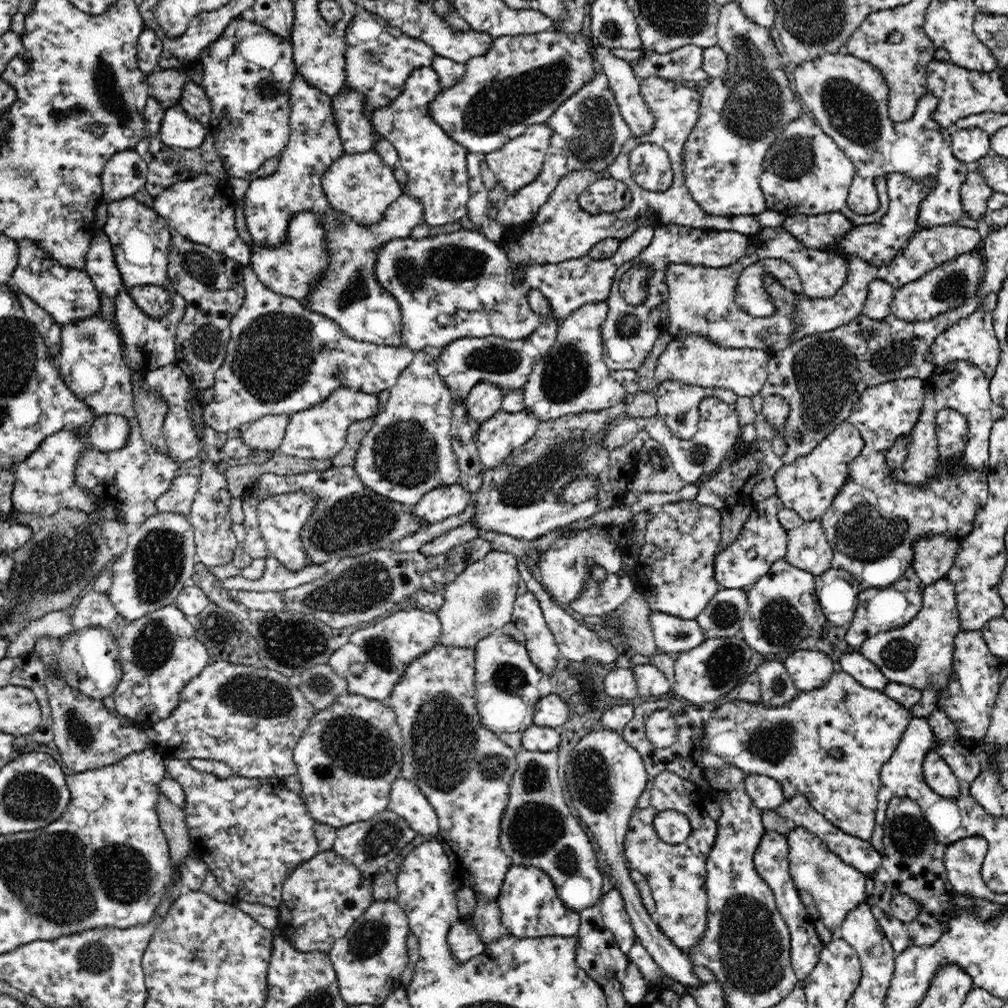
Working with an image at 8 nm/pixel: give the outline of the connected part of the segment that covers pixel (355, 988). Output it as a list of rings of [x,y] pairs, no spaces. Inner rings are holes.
[[[374,900],[364,911],[364,914],[349,928],[343,938],[334,943],[328,955],[337,974],[337,983],[346,1007],[354,1006],[354,1004],[372,1004],[380,1007],[394,989],[402,986],[400,974],[408,966],[406,938],[408,938],[410,932],[409,921],[404,909],[400,907],[396,900]]]

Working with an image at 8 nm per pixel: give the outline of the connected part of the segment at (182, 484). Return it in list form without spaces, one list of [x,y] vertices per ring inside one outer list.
[[[189,473],[176,475],[170,485],[171,489],[166,490],[155,500],[157,512],[173,512],[188,517],[198,487],[198,476]]]

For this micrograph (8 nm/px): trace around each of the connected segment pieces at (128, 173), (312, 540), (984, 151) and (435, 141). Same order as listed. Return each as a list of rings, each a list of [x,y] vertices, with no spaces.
[[[134,149],[114,154],[106,161],[103,169],[102,199],[104,202],[110,204],[133,197],[138,190],[145,187],[147,167],[147,162]]]
[[[332,466],[321,471],[305,472],[299,475],[276,475],[264,473],[241,496],[244,512],[243,526],[245,539],[241,542],[243,550],[253,559],[266,558],[270,551],[260,534],[256,521],[256,504],[264,495],[285,492],[311,492],[317,503],[309,521],[301,530],[302,548],[311,564],[331,565],[346,556],[360,556],[370,550],[385,548],[390,542],[398,542],[426,524],[418,521],[414,513],[400,510],[400,504],[384,498],[368,488],[357,475],[353,466]]]
[[[962,128],[962,130],[952,132],[951,149],[958,161],[962,161],[970,167],[976,166],[978,161],[993,153],[990,146],[990,135],[981,128]]]
[[[431,66],[414,69],[406,79],[405,89],[398,98],[376,113],[374,119],[375,132],[387,138],[398,153],[398,167],[407,173],[408,183],[402,187],[403,193],[418,200],[424,207],[425,224],[430,227],[453,224],[467,214],[470,200],[470,186],[468,185],[468,152],[455,140],[452,140],[443,128],[440,128],[429,115],[429,104],[443,88],[439,82],[437,72]]]

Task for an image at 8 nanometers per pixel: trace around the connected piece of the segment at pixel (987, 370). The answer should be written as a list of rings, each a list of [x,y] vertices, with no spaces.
[[[974,311],[968,318],[960,319],[936,337],[930,352],[934,354],[937,367],[954,361],[968,361],[975,364],[989,380],[995,375],[1000,358],[1000,345],[994,332],[992,313],[990,311]]]

